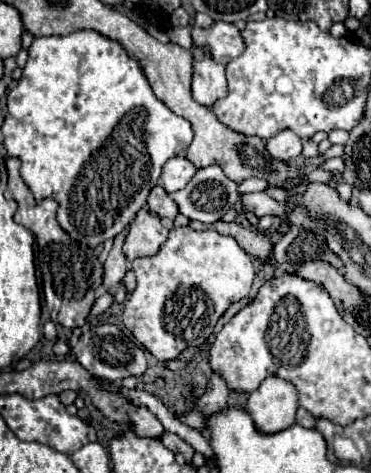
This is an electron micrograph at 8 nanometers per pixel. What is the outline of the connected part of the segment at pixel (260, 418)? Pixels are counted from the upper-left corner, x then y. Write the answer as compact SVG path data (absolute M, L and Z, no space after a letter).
M271 375L249 395L245 411L261 433L283 431L295 423L297 391L289 381Z

